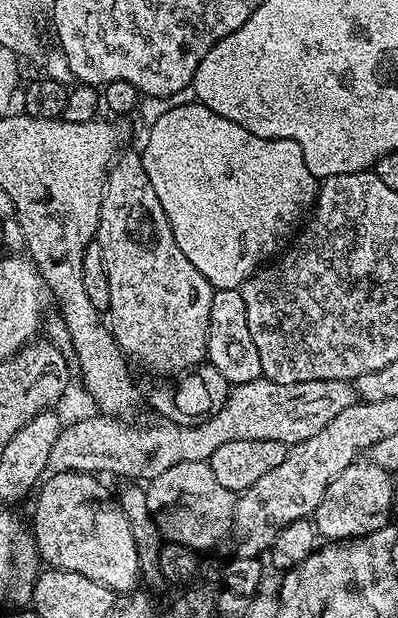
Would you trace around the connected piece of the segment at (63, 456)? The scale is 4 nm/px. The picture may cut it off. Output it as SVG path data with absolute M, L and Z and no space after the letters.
M265 378L235 384L230 389L230 396L224 406L216 414L212 414L199 424L177 424L171 420L155 419L155 424L126 424L125 419L93 414L78 420L75 424L67 423L62 433L56 438L56 446L52 446L48 454L46 476L55 476L61 472L88 472L103 474L111 472L114 476L126 476L130 482L149 482L160 478L167 470L172 470L180 462L209 461L216 449L227 442L268 442L275 440L284 445L299 444L304 438L312 438L323 426L328 426L340 410L348 410L348 406L356 403L354 385L348 380L308 381L294 385L277 385Z

